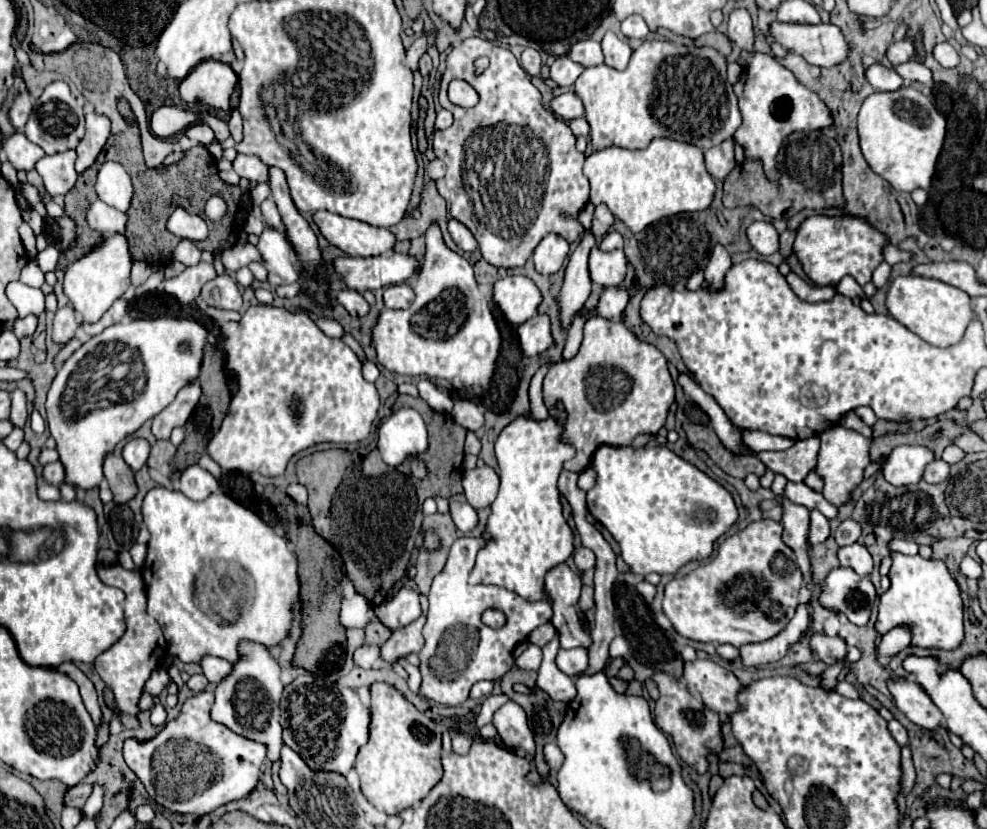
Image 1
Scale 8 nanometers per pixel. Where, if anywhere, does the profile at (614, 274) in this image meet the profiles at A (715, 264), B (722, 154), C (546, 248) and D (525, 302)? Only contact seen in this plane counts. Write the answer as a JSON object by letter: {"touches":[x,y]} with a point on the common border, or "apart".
{"A":"apart","B":"apart","C":"apart","D":"apart"}

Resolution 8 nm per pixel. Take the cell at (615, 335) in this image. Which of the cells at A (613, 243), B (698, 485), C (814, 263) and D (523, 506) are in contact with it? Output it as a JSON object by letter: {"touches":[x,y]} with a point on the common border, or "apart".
{"A":"apart","B":{"touches":[607,444]},"C":"apart","D":{"touches":[563,432]}}

